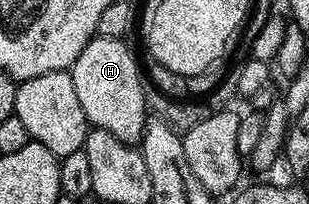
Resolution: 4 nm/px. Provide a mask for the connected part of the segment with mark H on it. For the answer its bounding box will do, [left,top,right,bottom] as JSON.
[69,36,149,144]

